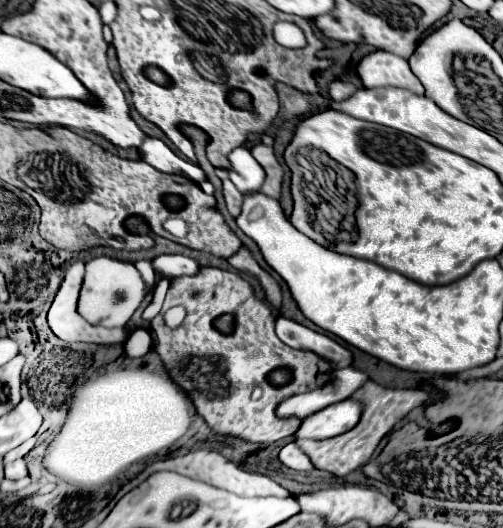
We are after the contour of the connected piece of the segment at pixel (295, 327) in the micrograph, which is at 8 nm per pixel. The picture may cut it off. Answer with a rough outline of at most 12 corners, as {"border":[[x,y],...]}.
{"border":[[284,316],[276,334],[288,346],[312,350],[334,362],[352,364],[352,354],[332,338]]}

